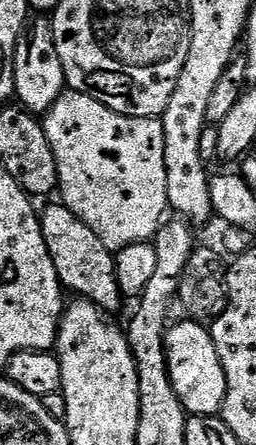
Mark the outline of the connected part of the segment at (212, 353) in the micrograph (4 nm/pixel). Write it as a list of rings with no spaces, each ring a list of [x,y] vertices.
[[[195,321],[183,322],[173,322],[164,333],[166,365],[170,381],[174,385],[174,393],[178,393],[178,401],[182,401],[189,416],[219,416],[226,397],[226,373],[222,369],[218,349],[214,349],[212,332],[205,324]]]

